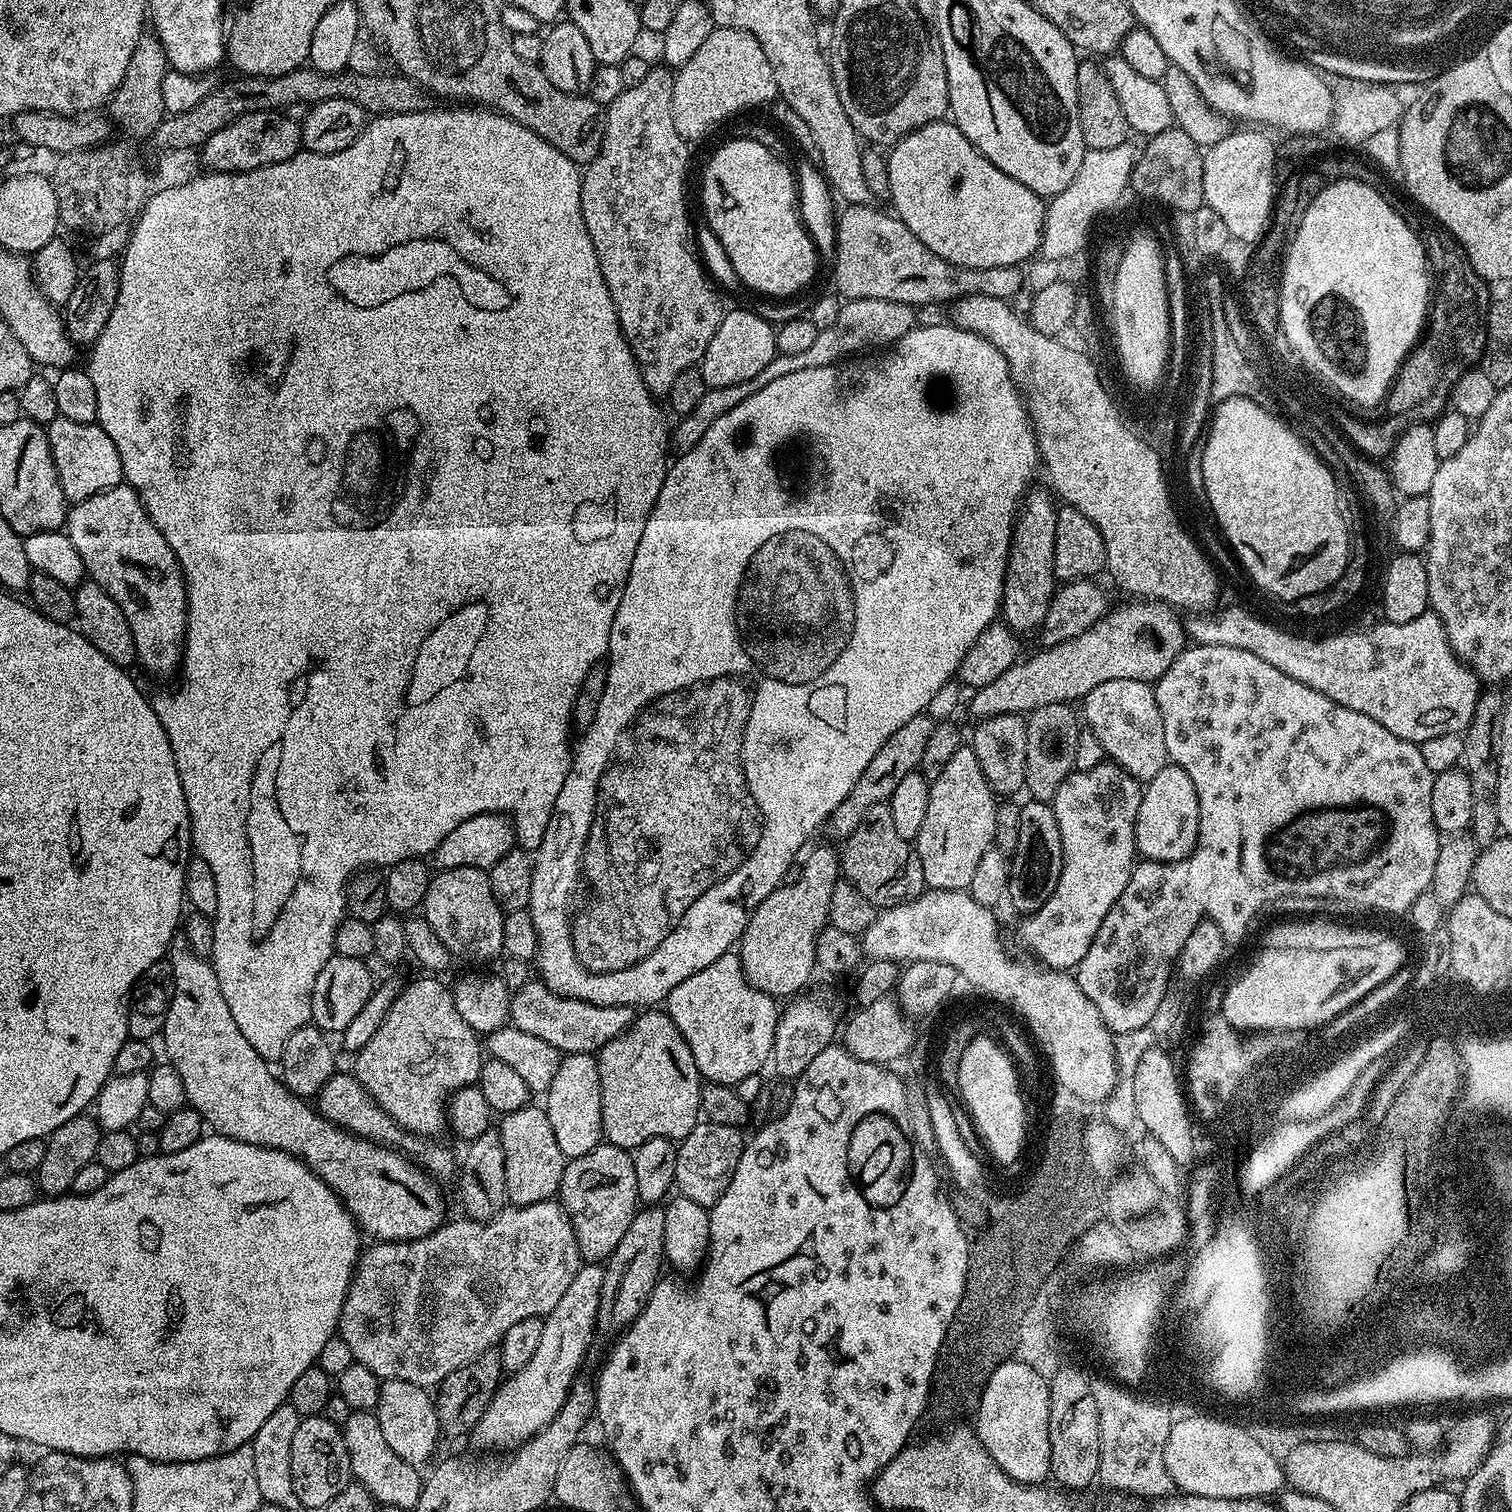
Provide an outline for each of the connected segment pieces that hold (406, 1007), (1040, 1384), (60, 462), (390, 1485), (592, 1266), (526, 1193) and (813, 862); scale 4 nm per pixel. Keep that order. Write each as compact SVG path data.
M428 978L432 980L416 980L408 989L405 990L401 996L397 995L392 1002L392 1008L386 1014L386 1018L382 1022L382 1026L378 1026L378 1031L374 1033L374 1038L370 1038L370 1042L366 1042L366 1046L362 1046L362 1050L355 1053L354 1060L356 1060L356 1069L354 1075L356 1081L359 1082L372 1100L382 1110L386 1112L394 1120L396 1124L400 1124L406 1131L412 1132L416 1136L427 1138L439 1137L440 1131L445 1131L448 1128L448 1102L450 1097L459 1088L467 1088L475 1085L480 1079L480 1065L482 1063L482 1040L481 1037L471 1029L470 1026L462 1020L458 1010L455 1009L454 1002L452 1001L452 989L448 984L444 985L440 978Z
M1006 1362L994 1370L992 1377L980 1398L978 1410L978 1423L983 1433L984 1445L998 1462L1002 1471L1020 1484L1043 1485L1049 1479L1052 1471L1050 1462L1050 1422L1048 1421L1048 1386L1049 1381L1044 1380L1041 1374L1036 1374L1028 1364L1022 1362Z
M57 416L54 422L46 425L46 431L65 501L77 504L94 494L118 487L124 480L122 458L118 458L118 450L114 442L110 442L110 434L106 434L99 424L70 422L70 418Z
M375 1411L352 1412L342 1426L346 1450L350 1454L352 1478L366 1489L377 1505L394 1506L397 1510L411 1510L420 1497L422 1476L413 1465L407 1464L386 1442L382 1426L378 1426Z
M600 1262L581 1263L579 1270L570 1278L570 1286L566 1286L566 1294L550 1310L550 1314L543 1317L542 1339L538 1342L538 1350L534 1350L534 1356L526 1366L511 1373L512 1381L501 1383L500 1387L492 1395L488 1403L488 1409L482 1414L482 1418L472 1429L471 1439L476 1439L480 1448L506 1448L502 1450L515 1450L524 1444L534 1434L538 1434L552 1419L562 1410L562 1402L566 1402L568 1391L574 1381L578 1379L576 1372L584 1355L588 1352L588 1343L596 1332L596 1315L598 1314L598 1302L602 1298L602 1278L604 1277L604 1264Z
M529 1106L527 1108L519 1108L513 1112L503 1113L501 1120L504 1121L502 1121L500 1125L498 1124L498 1131L500 1133L502 1150L505 1152L505 1194L507 1196L507 1203L518 1208L525 1208L526 1206L537 1204L543 1200L553 1199L560 1190L566 1157L562 1154L562 1150L558 1150L558 1141L554 1139L554 1130L550 1127L550 1118L548 1117L547 1111L545 1111L543 1107L535 1108L535 1106Z
M816 848L808 857L803 857L799 865L800 873L798 882L793 884L783 883L779 888L764 899L757 908L752 911L748 919L746 930L741 934L738 941L738 955L742 962L742 970L748 981L758 990L762 990L768 996L781 998L780 996L795 997L803 993L804 988L811 978L812 972L817 971L815 962L815 942L819 932L828 924L830 914L830 894L834 894L834 886L842 876L842 856L839 851L832 848Z

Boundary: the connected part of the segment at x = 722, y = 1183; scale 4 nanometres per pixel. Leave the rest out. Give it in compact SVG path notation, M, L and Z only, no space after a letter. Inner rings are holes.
M701 1122L685 1140L679 1141L676 1150L674 1174L675 1191L681 1196L690 1198L690 1202L698 1202L702 1207L711 1209L713 1204L722 1198L726 1186L730 1186L730 1178L734 1178L734 1170L738 1166L738 1158L742 1158L746 1140L741 1129L730 1126L718 1126Z

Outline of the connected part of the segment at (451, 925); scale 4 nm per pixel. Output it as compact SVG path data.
M483 868L437 871L426 890L422 916L457 961L492 960L504 952L505 912L500 909L500 903L494 898L488 872Z

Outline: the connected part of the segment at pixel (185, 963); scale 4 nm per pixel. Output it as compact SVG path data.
M183 934L173 936L170 960L171 956L170 971L174 994L162 1033L164 1052L168 1055L165 1057L167 1063L178 1070L178 1078L182 1078L185 1101L196 1109L205 1125L217 1136L225 1136L259 1148L289 1152L295 1156L313 1174L322 1178L322 1182L326 1182L330 1190L334 1190L361 1233L368 1235L369 1232L377 1241L407 1242L426 1238L432 1232L437 1232L446 1220L444 1196L439 1188L441 1185L416 1160L395 1148L366 1140L332 1124L307 1099L295 1096L283 1079L275 1071L272 1073L268 1069L271 1068L269 1061L263 1060L258 1050L254 1050L254 1046L246 1042L242 1030L238 1030L238 1022L234 1022L234 1014L230 1014L230 1006L226 1006L226 998L222 998L222 986L218 986L218 974L214 974L211 959L194 955Z

